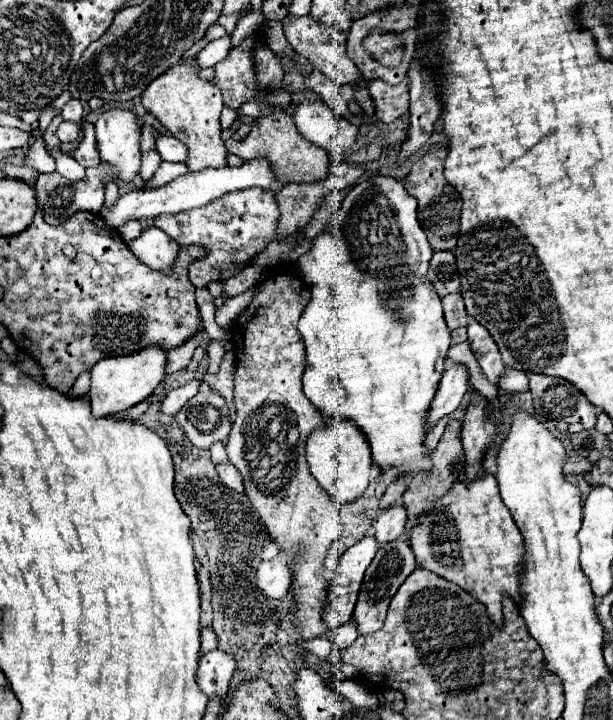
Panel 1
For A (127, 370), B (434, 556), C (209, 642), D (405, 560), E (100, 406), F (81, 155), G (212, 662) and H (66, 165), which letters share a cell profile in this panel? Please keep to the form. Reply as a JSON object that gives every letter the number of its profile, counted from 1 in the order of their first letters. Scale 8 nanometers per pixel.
{"A":1,"B":2,"C":3,"D":4,"E":1,"F":5,"G":6,"H":7}

